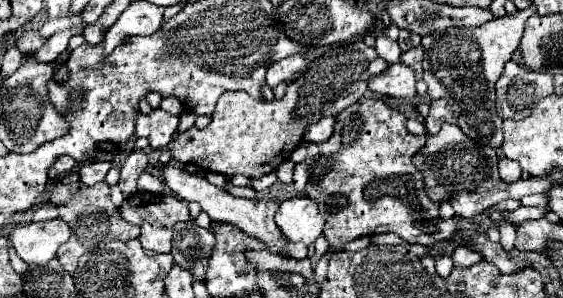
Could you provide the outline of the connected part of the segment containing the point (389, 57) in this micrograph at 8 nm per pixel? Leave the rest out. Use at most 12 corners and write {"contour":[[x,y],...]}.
{"contour":[[376,37],[376,51],[386,63],[400,61],[398,41]]}

